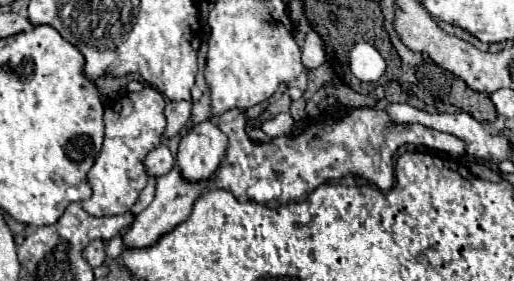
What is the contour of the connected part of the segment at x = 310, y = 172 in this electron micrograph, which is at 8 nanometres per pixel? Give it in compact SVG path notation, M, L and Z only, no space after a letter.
M231 108L219 116L219 128L227 134L229 146L219 172L215 174L215 186L229 190L235 198L241 198L245 190L261 178L289 180L303 178L309 184L309 192L317 186L339 180L345 176L359 176L383 192L393 186L393 156L403 144L417 144L429 150L439 150L451 156L465 154L463 142L453 134L435 132L423 124L397 124L385 110L353 108L341 118L325 116L313 122L309 130L295 136L279 136L271 142L257 144L245 134L246 119L239 108Z

